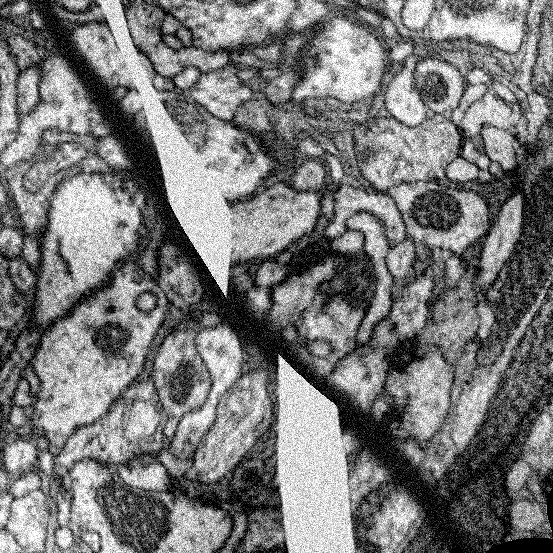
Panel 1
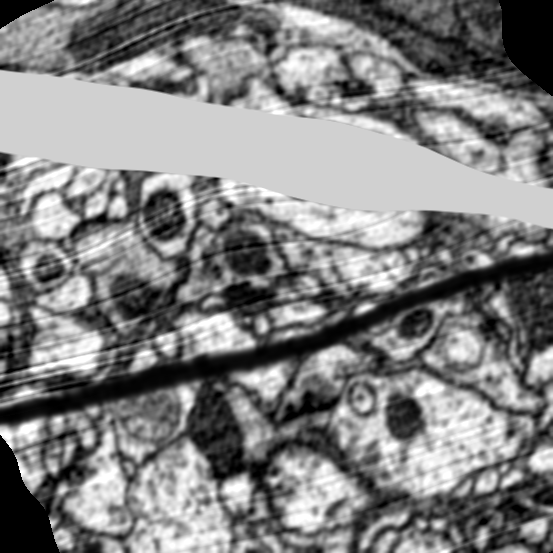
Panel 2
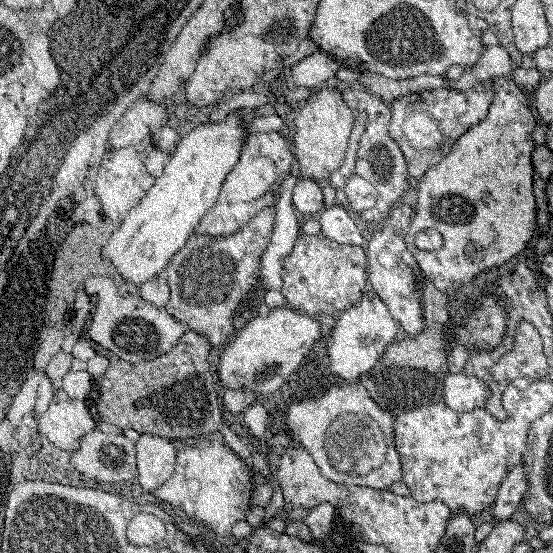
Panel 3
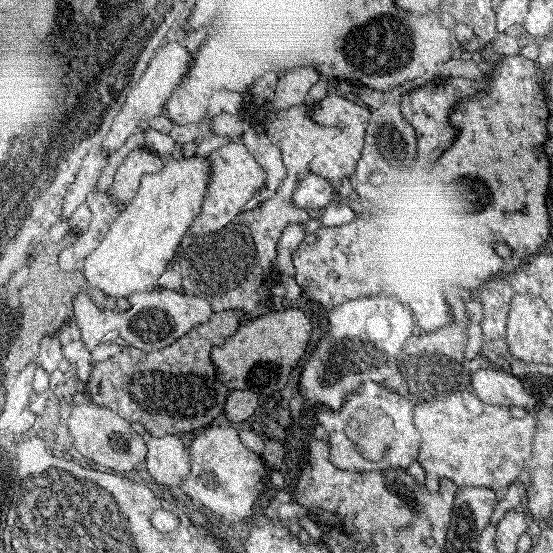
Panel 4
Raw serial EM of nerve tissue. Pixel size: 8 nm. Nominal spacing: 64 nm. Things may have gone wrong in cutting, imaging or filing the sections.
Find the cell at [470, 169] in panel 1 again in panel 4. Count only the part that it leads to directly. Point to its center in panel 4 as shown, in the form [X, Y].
[101, 354]

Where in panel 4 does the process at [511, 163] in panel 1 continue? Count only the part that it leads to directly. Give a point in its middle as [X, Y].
[51, 348]

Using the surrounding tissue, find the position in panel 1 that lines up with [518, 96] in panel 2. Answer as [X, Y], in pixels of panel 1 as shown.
[404, 538]

